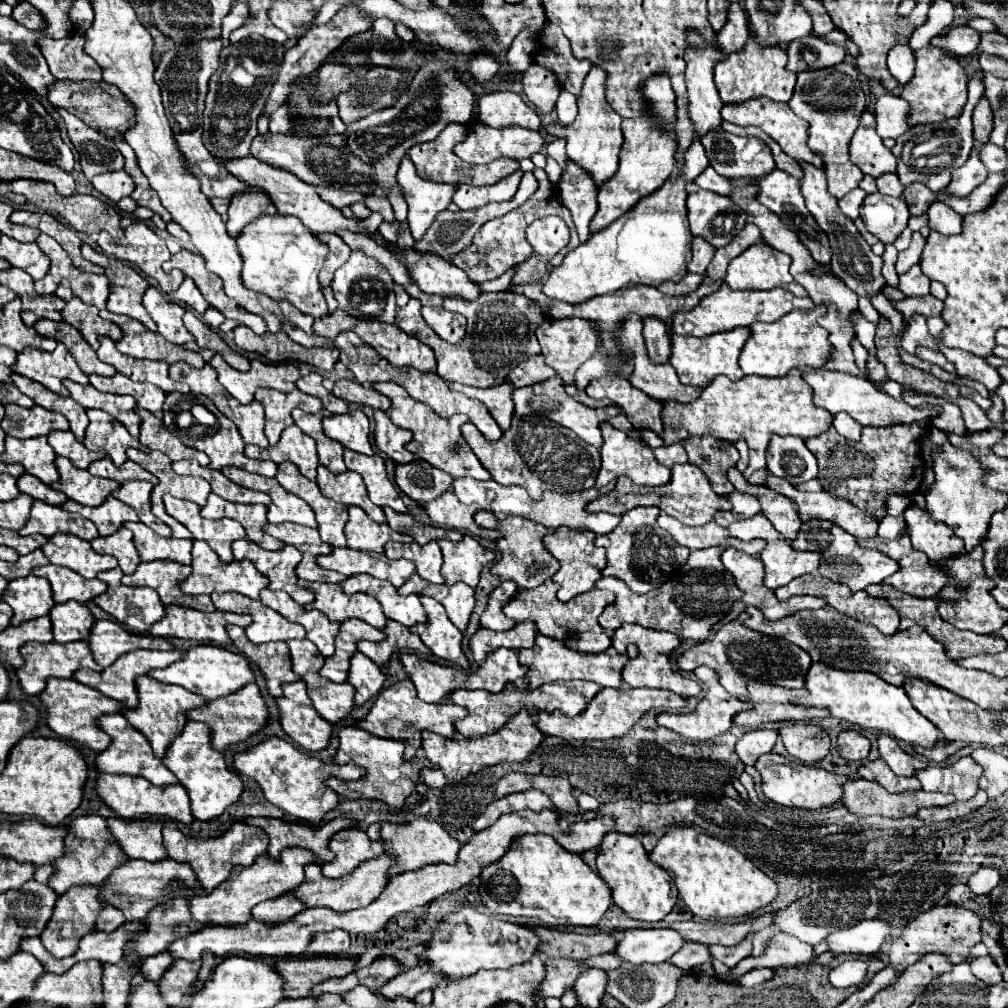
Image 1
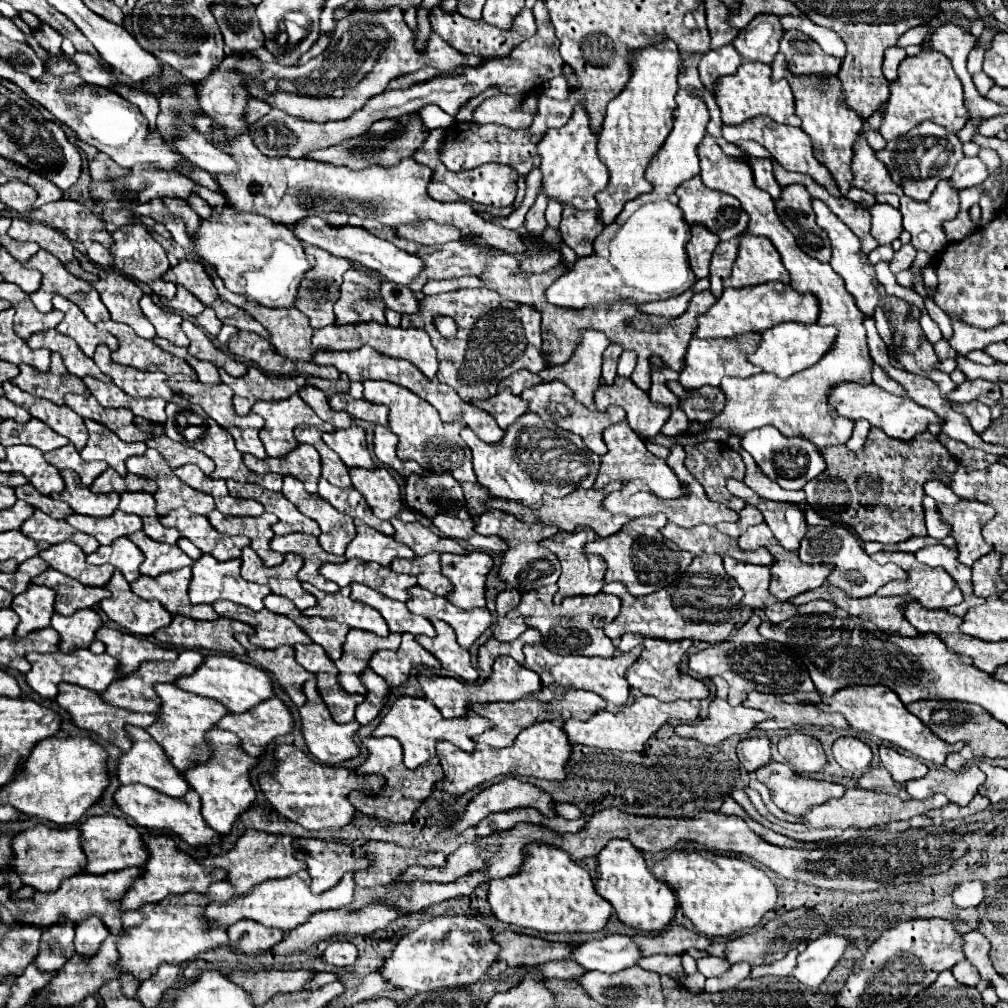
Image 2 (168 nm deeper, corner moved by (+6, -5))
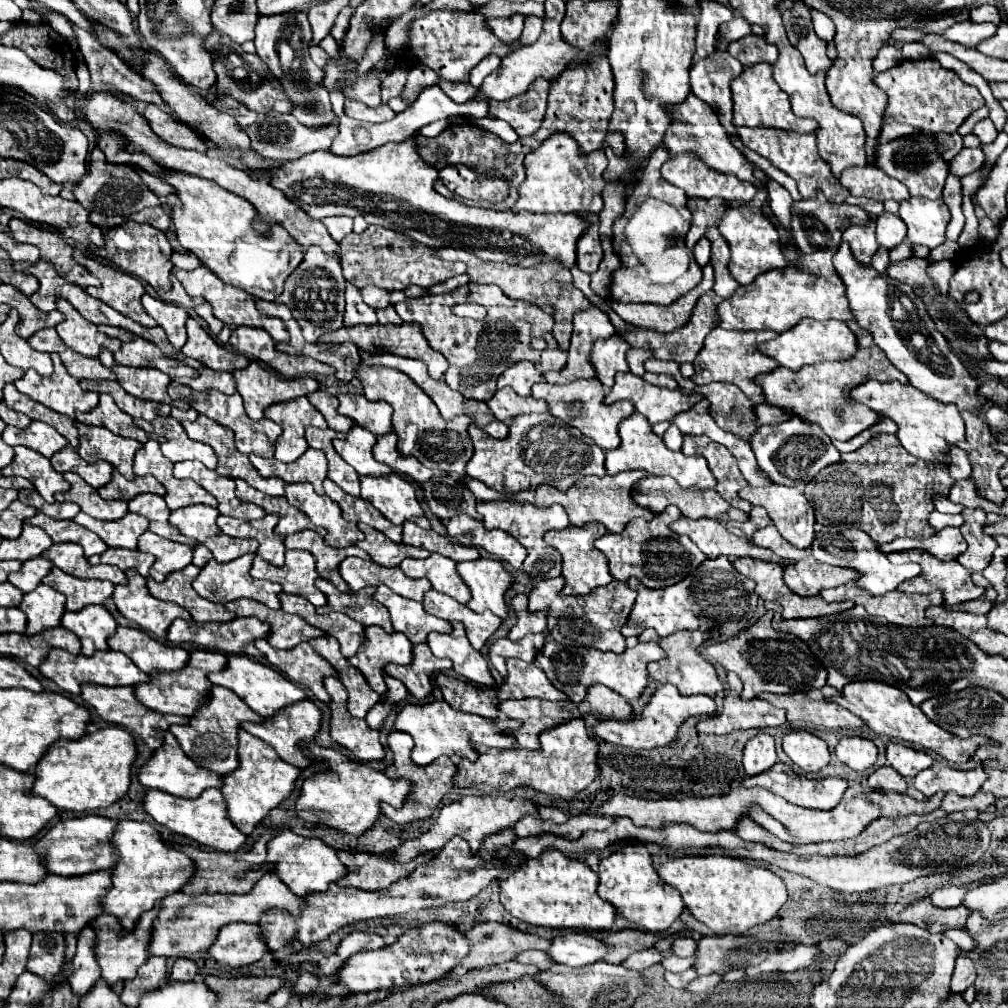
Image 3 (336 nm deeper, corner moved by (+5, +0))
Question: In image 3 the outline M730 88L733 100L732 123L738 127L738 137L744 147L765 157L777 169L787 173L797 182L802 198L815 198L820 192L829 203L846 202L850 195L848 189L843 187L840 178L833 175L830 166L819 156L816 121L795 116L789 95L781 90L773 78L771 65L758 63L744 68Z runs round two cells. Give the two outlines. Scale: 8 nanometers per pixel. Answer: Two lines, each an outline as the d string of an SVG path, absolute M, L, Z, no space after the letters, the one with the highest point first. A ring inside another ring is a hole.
M758 63L750 68L744 68L742 73L731 83L733 100L732 123L735 127L766 127L784 131L796 131L800 134L818 131L816 121L812 118L799 118L791 108L789 95L781 90L773 78L772 66L768 63Z
M738 127L737 132L738 137L744 143L744 147L765 157L777 169L784 171L797 182L799 194L802 195L802 198L815 198L820 192L823 193L829 203L841 204L846 202L850 193L840 183L840 178L833 175L826 161L819 156L816 134L800 134L796 131L766 127Z

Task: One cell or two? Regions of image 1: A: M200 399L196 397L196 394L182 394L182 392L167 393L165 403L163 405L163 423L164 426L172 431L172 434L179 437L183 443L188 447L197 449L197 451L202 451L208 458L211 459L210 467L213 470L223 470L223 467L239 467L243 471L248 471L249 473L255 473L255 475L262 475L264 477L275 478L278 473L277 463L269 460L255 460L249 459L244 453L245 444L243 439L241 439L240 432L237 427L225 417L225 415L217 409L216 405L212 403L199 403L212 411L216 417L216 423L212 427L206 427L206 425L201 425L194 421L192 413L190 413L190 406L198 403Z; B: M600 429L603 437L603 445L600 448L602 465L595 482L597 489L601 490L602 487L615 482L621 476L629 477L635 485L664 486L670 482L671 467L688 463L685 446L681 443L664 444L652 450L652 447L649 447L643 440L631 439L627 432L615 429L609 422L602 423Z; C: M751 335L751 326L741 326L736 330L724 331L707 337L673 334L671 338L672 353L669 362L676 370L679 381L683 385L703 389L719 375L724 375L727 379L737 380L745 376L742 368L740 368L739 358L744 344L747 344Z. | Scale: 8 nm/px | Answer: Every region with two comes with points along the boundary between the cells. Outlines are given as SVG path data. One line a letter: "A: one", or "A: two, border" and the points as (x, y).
A: one
B: two, border (653, 449), (655, 458), (661, 464), (670, 468)
C: one

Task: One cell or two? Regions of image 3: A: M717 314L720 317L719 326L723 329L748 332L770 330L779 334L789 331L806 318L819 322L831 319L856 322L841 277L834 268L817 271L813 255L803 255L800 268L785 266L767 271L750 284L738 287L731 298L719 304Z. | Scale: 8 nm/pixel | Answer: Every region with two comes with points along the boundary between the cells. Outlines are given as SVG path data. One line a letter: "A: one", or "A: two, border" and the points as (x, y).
A: one

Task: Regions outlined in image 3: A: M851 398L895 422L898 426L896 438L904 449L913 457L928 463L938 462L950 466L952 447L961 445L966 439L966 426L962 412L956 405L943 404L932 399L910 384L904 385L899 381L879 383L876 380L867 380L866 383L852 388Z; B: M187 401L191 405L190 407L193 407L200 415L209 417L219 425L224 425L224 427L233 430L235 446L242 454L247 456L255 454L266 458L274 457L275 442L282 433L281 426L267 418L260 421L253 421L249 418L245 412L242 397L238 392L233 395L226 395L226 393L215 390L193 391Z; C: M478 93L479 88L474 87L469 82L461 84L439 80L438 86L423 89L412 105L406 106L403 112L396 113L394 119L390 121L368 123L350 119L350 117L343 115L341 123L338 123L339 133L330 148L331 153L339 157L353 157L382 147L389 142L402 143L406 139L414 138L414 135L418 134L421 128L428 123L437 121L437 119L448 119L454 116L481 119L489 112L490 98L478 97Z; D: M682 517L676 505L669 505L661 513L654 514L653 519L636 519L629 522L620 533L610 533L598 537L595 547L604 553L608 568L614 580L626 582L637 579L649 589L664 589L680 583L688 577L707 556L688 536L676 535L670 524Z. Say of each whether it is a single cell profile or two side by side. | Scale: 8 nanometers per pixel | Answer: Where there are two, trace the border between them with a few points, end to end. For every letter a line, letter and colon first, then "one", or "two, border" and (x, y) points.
A: one
B: one
C: two, border (438, 85), (458, 103), (472, 97), (477, 97)
D: one

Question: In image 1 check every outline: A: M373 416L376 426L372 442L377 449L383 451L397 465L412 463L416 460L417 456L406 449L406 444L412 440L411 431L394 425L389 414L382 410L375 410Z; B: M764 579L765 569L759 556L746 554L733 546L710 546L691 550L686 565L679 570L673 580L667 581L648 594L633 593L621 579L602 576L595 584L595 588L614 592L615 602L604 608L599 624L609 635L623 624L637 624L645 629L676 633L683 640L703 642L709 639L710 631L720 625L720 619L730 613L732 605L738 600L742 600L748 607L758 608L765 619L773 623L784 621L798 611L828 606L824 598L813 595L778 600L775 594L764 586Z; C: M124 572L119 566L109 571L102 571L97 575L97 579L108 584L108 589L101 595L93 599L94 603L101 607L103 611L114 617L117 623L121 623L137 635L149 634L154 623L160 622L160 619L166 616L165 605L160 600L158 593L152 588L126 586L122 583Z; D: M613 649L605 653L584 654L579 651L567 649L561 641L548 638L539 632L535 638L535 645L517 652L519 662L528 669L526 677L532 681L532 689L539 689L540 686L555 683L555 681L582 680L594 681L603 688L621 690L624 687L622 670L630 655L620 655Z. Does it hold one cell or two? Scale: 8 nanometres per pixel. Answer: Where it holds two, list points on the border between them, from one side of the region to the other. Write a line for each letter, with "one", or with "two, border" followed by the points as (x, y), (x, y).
A: one
B: two, border (725, 548), (721, 552), (720, 560), (742, 592), (741, 599)
C: one
D: one

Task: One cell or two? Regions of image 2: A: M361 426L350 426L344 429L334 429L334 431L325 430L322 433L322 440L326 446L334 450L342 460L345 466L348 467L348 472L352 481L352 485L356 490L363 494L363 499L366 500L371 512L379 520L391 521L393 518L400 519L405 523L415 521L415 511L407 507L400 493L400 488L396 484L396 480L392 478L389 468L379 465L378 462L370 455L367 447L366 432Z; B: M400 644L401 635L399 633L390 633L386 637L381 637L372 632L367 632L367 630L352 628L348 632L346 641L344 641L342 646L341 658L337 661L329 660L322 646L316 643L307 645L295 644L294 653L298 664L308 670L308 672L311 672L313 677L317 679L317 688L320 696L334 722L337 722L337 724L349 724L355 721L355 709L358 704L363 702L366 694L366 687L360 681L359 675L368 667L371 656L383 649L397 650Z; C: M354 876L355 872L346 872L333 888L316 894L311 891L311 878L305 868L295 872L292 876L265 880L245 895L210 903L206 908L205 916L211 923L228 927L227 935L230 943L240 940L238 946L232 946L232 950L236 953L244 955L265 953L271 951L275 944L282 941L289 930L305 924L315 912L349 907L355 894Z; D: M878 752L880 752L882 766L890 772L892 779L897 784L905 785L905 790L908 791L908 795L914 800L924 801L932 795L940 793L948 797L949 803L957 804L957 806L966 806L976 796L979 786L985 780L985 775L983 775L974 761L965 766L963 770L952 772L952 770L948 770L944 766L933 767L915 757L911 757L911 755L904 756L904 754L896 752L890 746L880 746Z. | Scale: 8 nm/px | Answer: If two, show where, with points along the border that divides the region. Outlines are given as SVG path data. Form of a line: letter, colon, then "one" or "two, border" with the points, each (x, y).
A: two, border (378, 465), (373, 468), (354, 466), (348, 469)
B: two, border (333, 661), (337, 669), (336, 680), (338, 683), (346, 691), (363, 695)
C: two, border (228, 928), (239, 919), (249, 918), (266, 926), (277, 927), (284, 933)
D: two, border (930, 766), (923, 776), (911, 779), (905, 785)

